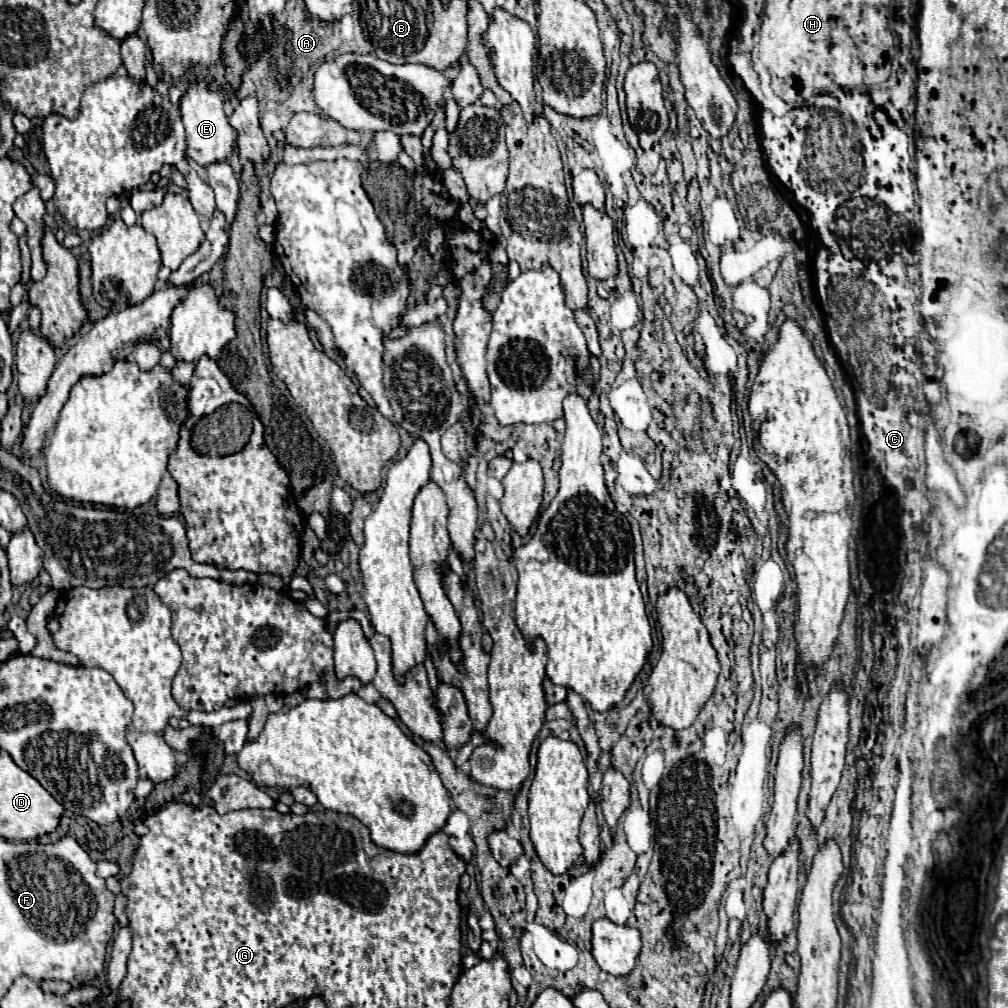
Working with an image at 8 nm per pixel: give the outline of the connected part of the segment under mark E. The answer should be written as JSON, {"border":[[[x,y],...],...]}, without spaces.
{"border":[[[194,82],[190,90],[182,96],[180,102],[180,112],[182,112],[182,122],[186,128],[186,154],[196,160],[202,168],[208,168],[214,162],[228,160],[234,152],[236,146],[236,130],[230,126],[224,108],[222,108],[222,98],[214,92],[208,90],[208,86],[202,82]]]}

